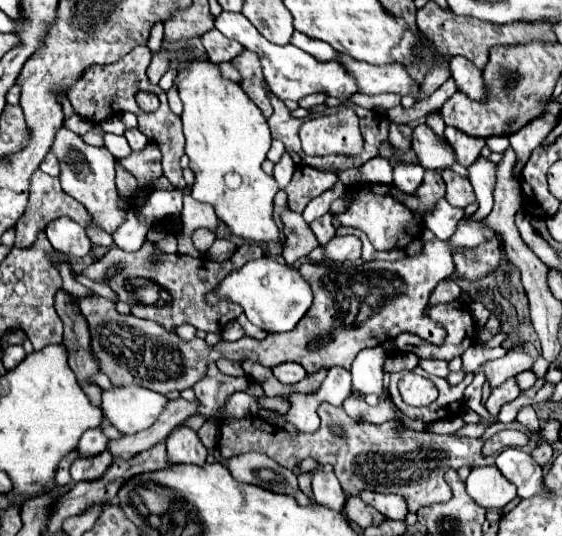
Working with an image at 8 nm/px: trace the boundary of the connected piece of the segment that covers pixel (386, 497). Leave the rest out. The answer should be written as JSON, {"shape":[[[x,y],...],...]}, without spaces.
{"shape":[[[362,492],[360,498],[374,506],[382,516],[386,518],[392,518],[392,520],[406,520],[406,514],[408,514],[408,508],[406,508],[406,500],[404,496],[398,496],[398,494],[378,494],[378,492]]]}

